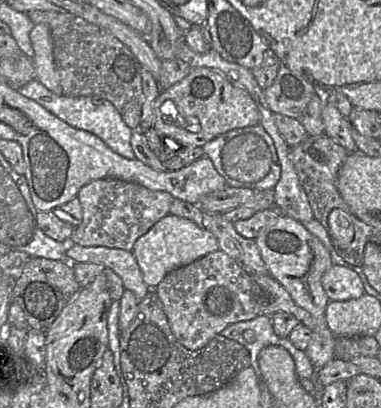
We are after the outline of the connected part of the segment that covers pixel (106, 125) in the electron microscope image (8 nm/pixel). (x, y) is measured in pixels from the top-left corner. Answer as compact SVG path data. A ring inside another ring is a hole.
M36 78L18 91L23 96L40 104L68 125L97 136L115 153L129 160L135 159L135 154L131 147L131 137L134 131L127 126L115 106L109 101L97 97L58 95L46 88Z

